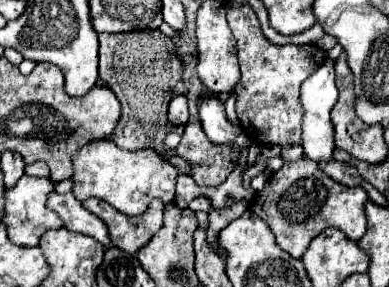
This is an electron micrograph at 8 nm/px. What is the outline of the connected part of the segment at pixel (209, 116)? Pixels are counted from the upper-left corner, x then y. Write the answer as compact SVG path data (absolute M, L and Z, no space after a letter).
M202 94L198 98L198 114L202 128L210 142L214 144L232 144L234 148L242 150L250 146L250 140L246 134L242 134L238 128L234 128L224 112L224 104L216 96Z

